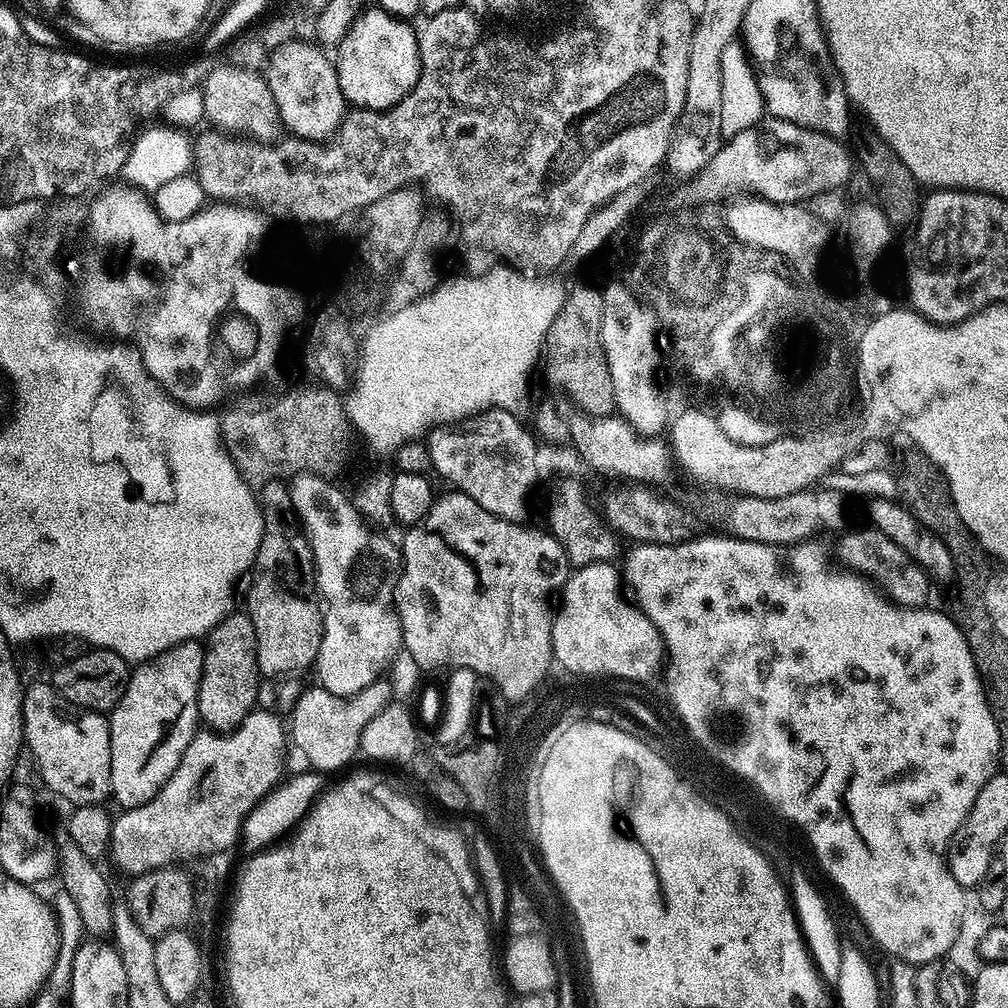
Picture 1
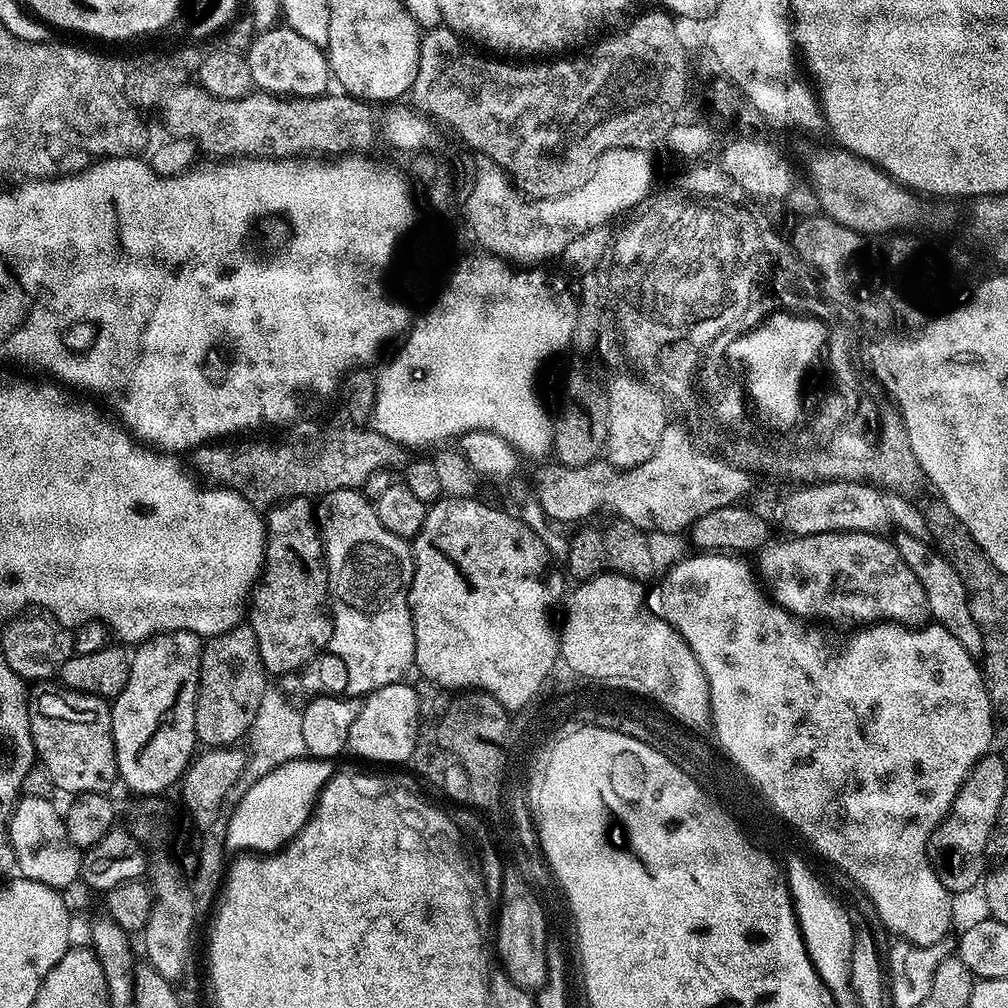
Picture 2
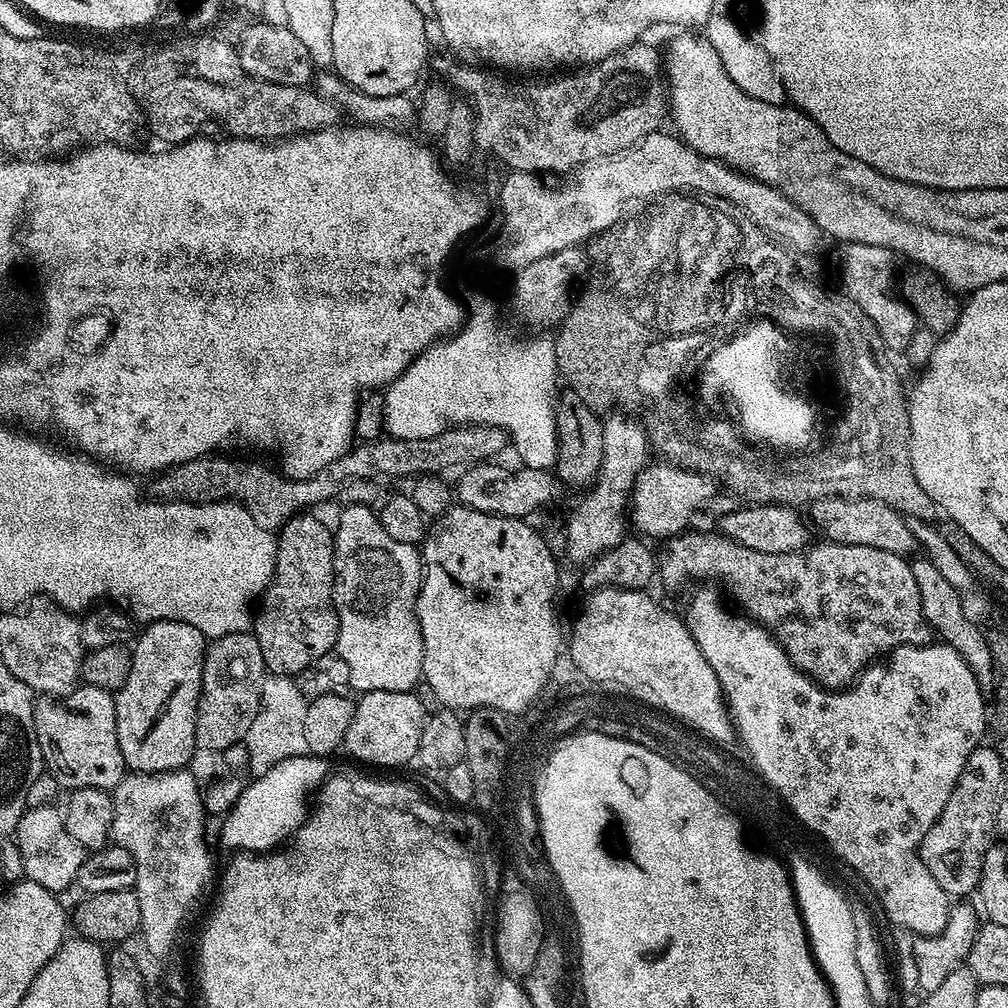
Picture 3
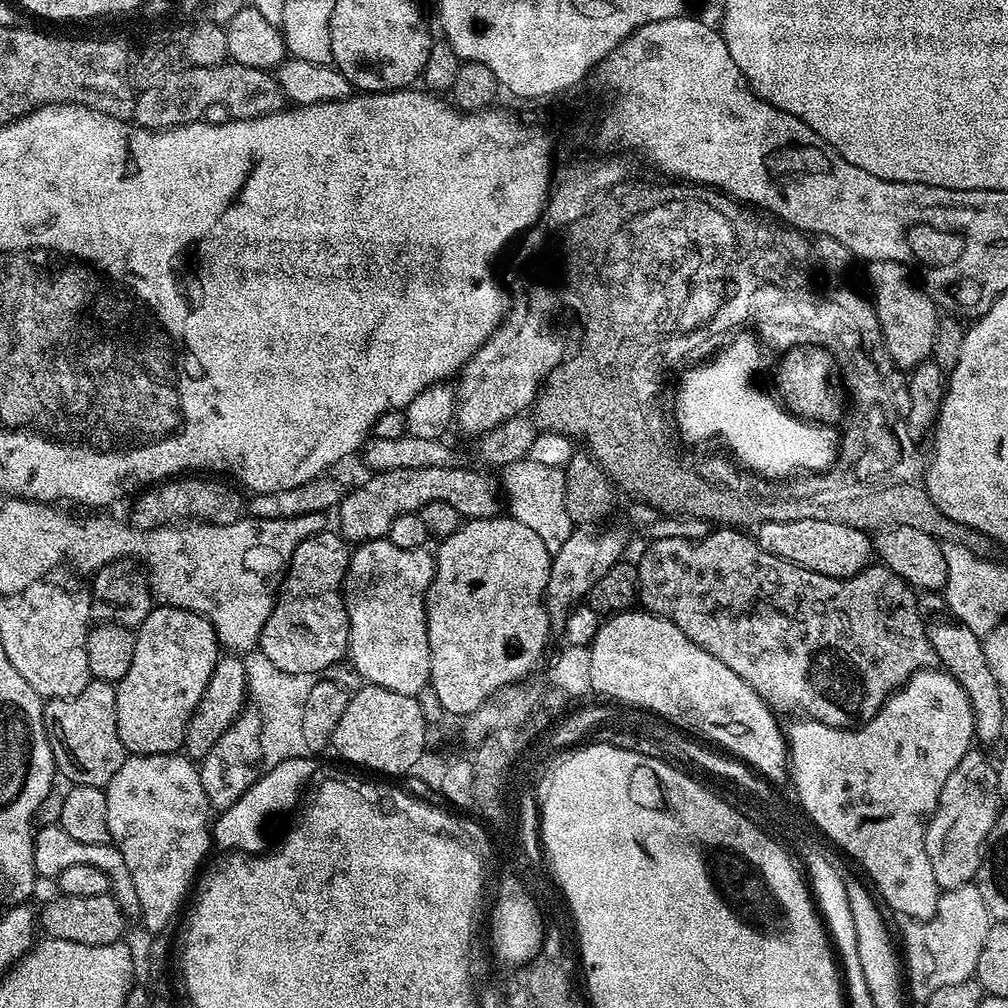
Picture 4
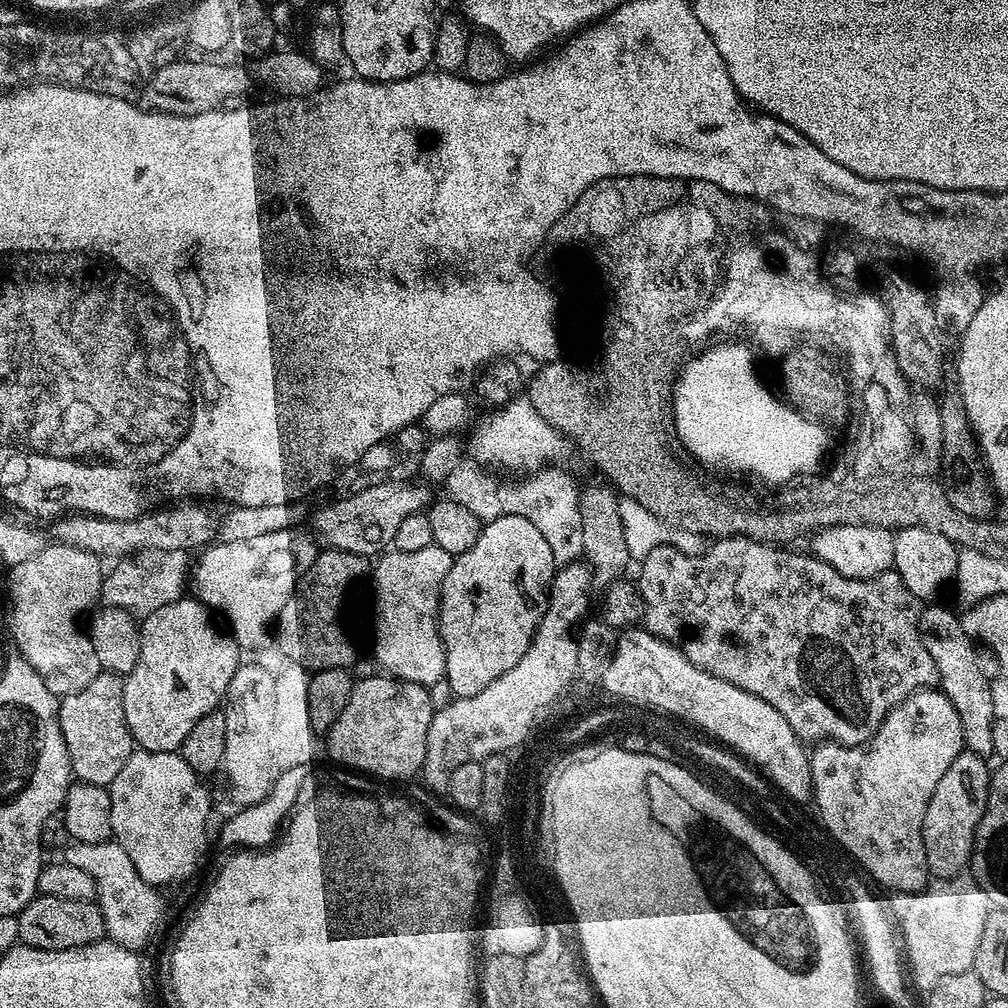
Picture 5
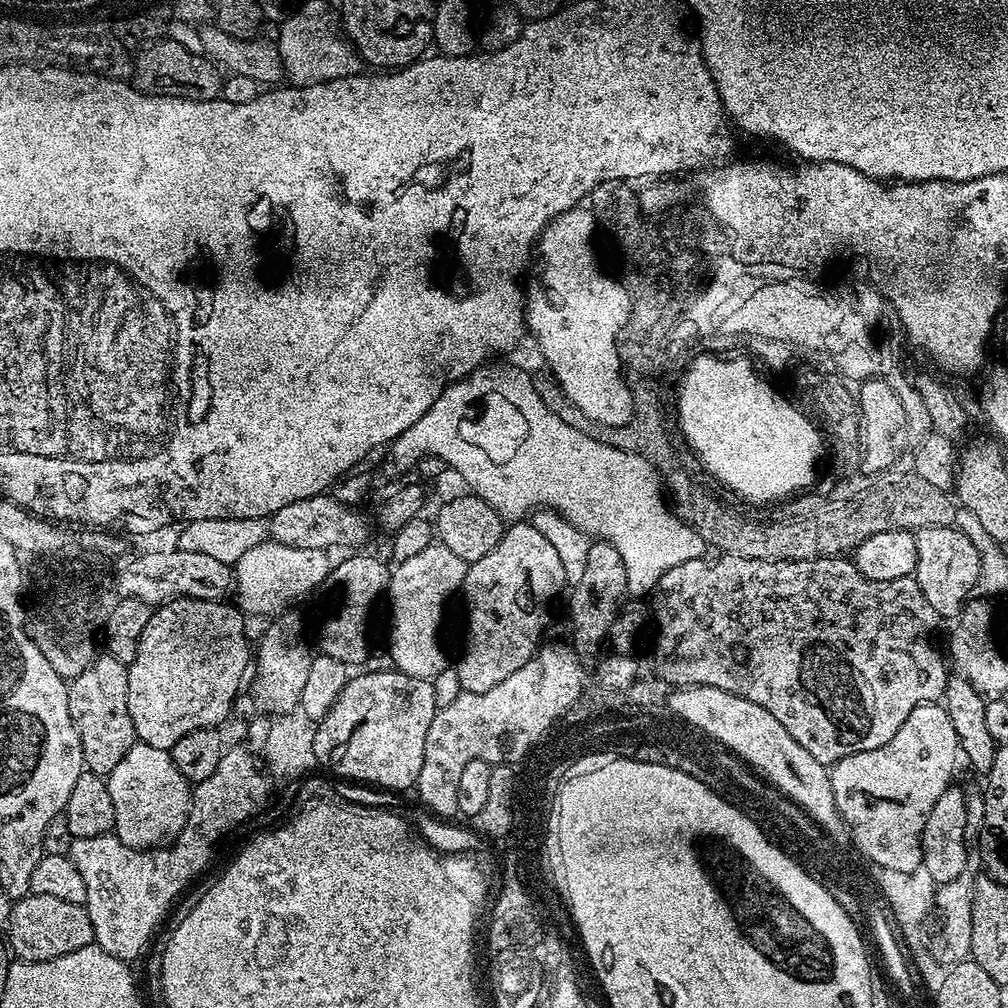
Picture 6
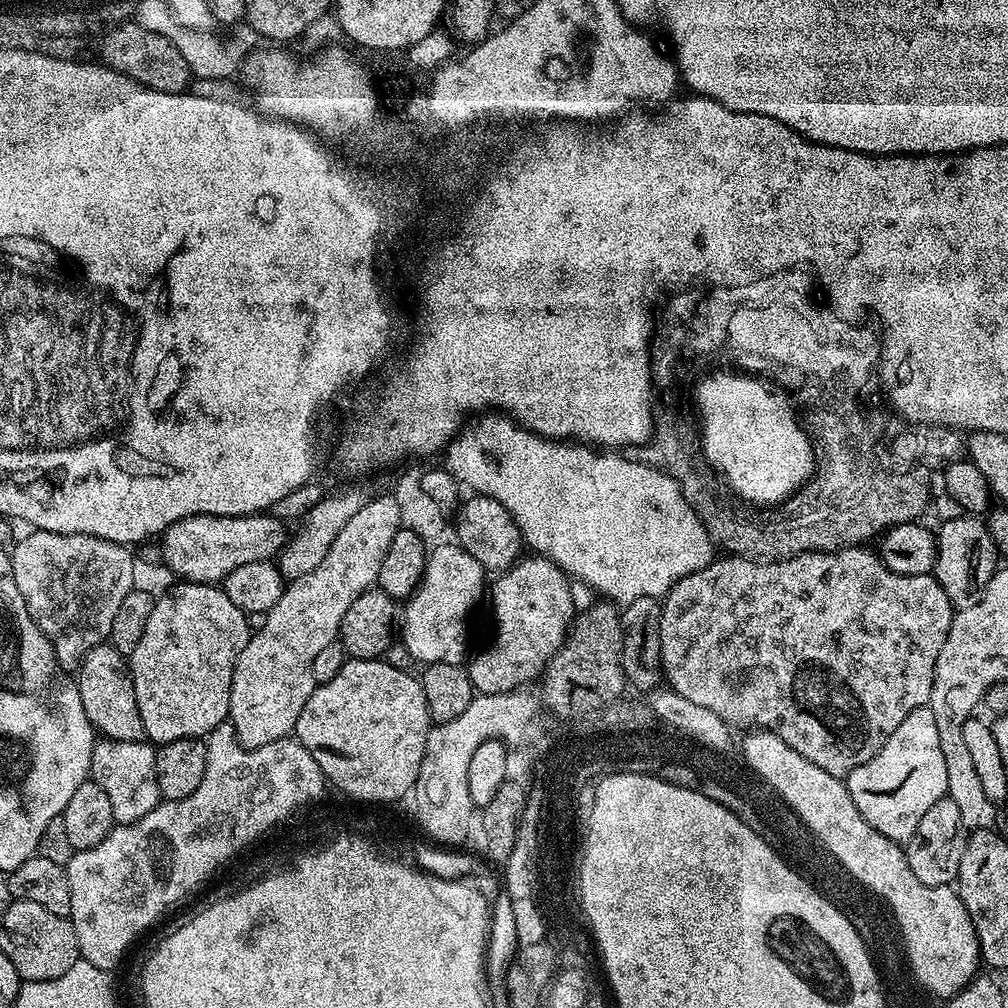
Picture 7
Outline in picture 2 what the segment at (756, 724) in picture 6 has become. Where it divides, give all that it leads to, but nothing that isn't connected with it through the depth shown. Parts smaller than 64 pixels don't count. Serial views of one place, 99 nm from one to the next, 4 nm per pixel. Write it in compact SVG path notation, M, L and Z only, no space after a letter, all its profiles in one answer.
M604 572L575 586L566 600L571 607L564 635L568 663L591 676L632 680L636 690L659 696L673 721L705 727L710 720L710 694L702 666L672 625L649 610L645 585L617 572Z

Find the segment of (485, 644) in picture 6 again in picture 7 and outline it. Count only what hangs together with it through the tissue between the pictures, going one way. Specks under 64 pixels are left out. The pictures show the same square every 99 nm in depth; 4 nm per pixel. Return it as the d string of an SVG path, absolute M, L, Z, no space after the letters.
M539 554L529 555L519 562L499 573L496 580L491 581L492 620L496 623L496 637L489 648L484 648L476 657L466 664L469 680L479 695L489 696L499 692L514 692L523 689L532 679L539 677L548 667L555 654L564 645L565 637L569 635L570 625L574 619L572 612L572 588L569 577L552 560L546 560Z

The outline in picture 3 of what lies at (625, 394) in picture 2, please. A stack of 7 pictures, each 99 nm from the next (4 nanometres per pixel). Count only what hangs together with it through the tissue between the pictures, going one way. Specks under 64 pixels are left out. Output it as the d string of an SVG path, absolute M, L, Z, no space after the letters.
M616 410L611 413L612 417L604 420L604 433L602 434L602 466L600 474L595 481L592 493L573 510L568 516L566 523L566 535L568 538L567 559L572 559L579 566L587 565L588 561L594 556L600 556L606 550L618 546L626 538L624 532L624 520L626 524L626 513L630 508L630 497L632 488L635 486L636 479L642 474L644 468L650 464L648 452L650 454L650 445L648 443L648 429L643 423L640 424L632 417L632 414L625 414L623 411Z

